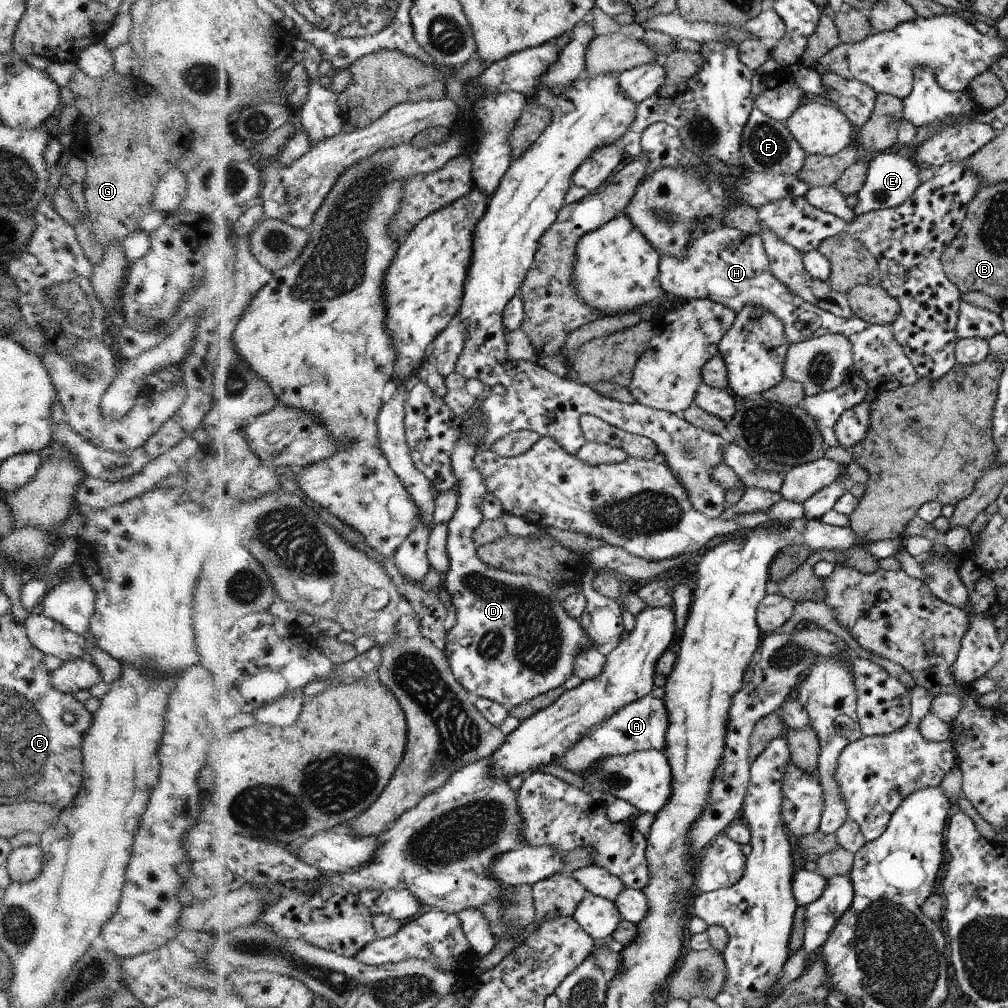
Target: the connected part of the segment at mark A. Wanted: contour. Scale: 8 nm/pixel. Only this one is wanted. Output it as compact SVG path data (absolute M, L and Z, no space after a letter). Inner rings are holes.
M648 695L624 706L603 724L594 726L582 740L577 741L554 764L575 775L584 775L601 761L612 756L624 757L631 753L648 750L664 752L670 725L667 704L663 700Z

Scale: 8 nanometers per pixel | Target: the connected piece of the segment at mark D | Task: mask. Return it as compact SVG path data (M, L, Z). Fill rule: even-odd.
M477 410L466 422L467 431L457 443L453 453L453 464L460 478L460 494L458 513L449 523L448 553L452 560L451 573L444 579L443 593L447 603L456 607L458 624L448 633L443 646L456 679L474 698L483 697L506 708L506 711L524 705L552 689L563 688L564 684L575 673L575 659L590 648L596 648L595 642L583 630L578 619L572 617L564 608L563 601L556 597L556 586L533 575L504 571L489 566L480 560L474 540L474 530L483 522L480 512L481 498L486 491L483 479L475 470L473 457L488 433L486 424L480 422Z

